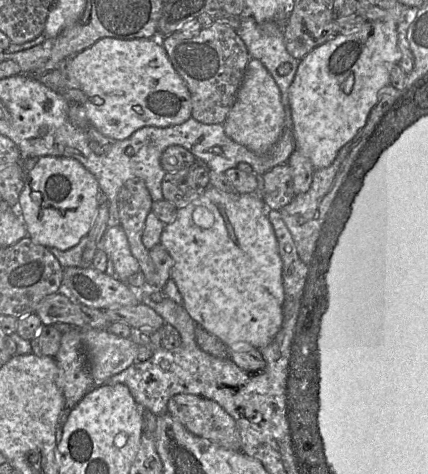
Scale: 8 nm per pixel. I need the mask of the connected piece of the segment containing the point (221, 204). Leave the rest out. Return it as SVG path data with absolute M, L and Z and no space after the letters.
M215 187L202 190L177 211L173 222L165 225L160 237L173 259L171 278L183 297L183 307L192 319L225 345L249 343L262 348L272 342L283 321L283 262L267 207L260 192L226 193Z

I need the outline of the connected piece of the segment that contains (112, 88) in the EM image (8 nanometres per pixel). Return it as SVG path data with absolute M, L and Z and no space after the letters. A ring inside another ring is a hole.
M102 38L70 60L68 78L71 80L71 87L81 90L86 96L84 107L90 124L101 134L114 140L127 139L146 126L165 128L182 124L191 118L190 92L174 69L164 47L152 39Z

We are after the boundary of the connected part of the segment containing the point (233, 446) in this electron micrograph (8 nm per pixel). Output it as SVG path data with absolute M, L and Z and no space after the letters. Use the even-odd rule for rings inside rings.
M178 394L168 401L168 413L192 434L223 448L240 451L235 420L214 400L192 394Z

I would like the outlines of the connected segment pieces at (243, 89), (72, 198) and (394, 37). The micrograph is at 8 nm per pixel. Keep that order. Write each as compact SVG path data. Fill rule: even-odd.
M251 58L234 105L223 123L225 134L249 150L264 154L280 139L284 121L285 112L279 87L265 66L259 60Z
M56 156L38 158L35 167L25 174L25 184L19 196L28 237L36 244L59 250L73 248L88 235L97 210L104 201L106 196L101 192L98 180L91 172L73 158Z
M366 21L356 32L338 34L300 60L288 90L293 136L295 150L307 157L315 170L332 164L339 150L365 126L371 110L378 103L380 91L390 84L391 70L401 59L397 25L394 22Z

